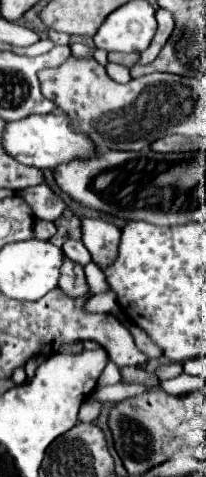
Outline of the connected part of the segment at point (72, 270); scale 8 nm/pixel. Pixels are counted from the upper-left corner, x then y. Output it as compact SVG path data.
M66 259L62 265L62 275L60 275L60 285L58 285L68 297L72 299L84 299L88 295L88 283L82 265Z

